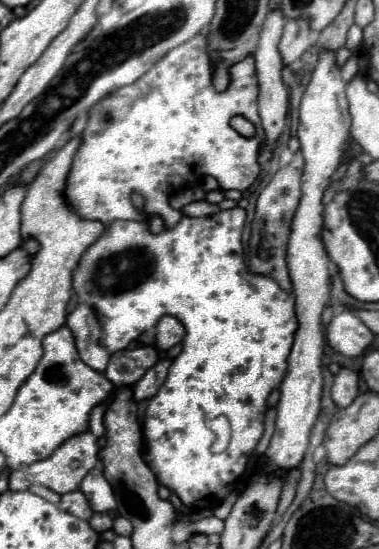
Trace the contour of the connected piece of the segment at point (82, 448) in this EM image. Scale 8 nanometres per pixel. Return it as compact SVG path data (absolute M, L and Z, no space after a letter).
M107 402L95 406L91 410L91 418L89 418L89 428L81 434L75 434L71 436L69 440L65 440L49 458L45 460L37 460L33 462L29 468L27 468L27 478L29 482L33 484L41 484L41 486L47 486L51 488L53 492L57 494L67 494L67 492L73 492L79 488L81 480L85 478L85 474L99 462L99 444L97 440L104 435L104 425L103 425L103 416L107 410Z

